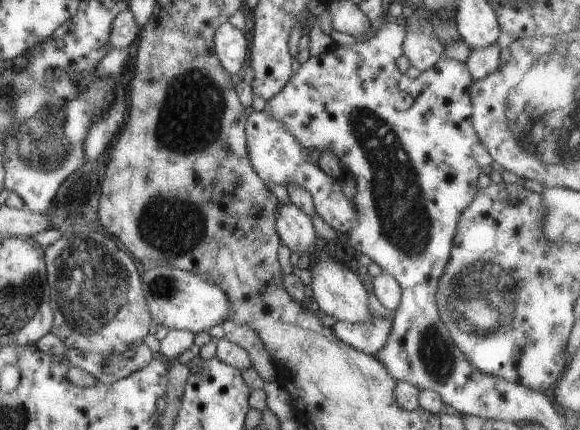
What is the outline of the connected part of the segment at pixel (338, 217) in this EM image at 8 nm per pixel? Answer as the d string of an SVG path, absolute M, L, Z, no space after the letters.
M253 112L250 116L247 116L247 122L245 122L245 142L247 146L247 152L251 166L257 176L261 178L262 182L265 182L267 186L273 184L281 184L288 188L289 184L293 186L301 186L303 190L307 190L313 198L313 204L316 209L316 213L337 233L348 234L349 230L353 230L353 226L357 224L357 210L353 206L352 200L348 200L343 193L341 181L326 174L317 163L311 161L310 150L303 148L301 142L297 142L299 138L292 134L285 124L279 120L279 118L271 118L269 114L262 112Z

